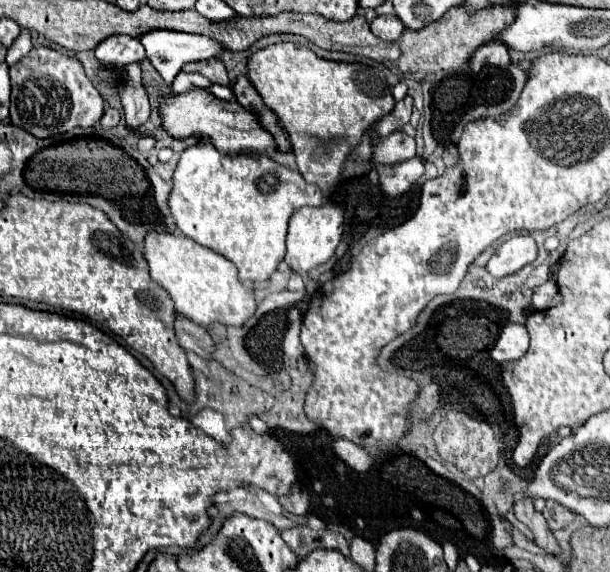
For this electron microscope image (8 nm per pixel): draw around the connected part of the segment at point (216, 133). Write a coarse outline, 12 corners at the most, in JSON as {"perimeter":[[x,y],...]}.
{"perimeter":[[205,89],[161,99],[175,139],[271,155],[275,139],[237,101]]}

